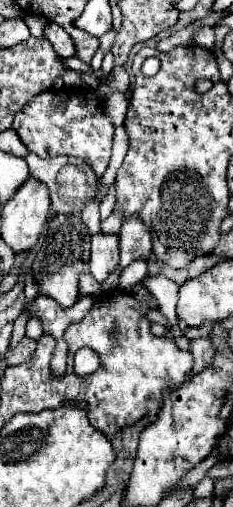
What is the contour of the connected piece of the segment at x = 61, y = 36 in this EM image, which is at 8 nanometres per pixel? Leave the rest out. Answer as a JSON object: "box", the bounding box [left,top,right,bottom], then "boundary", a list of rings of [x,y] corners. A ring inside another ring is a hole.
{"box":[45,23,75,59],"boundary":[[[49,23],[45,29],[45,37],[51,41],[51,45],[55,47],[55,53],[59,53],[59,57],[67,59],[75,55],[75,43],[71,39],[71,35],[67,31],[63,31],[59,25]]]}

